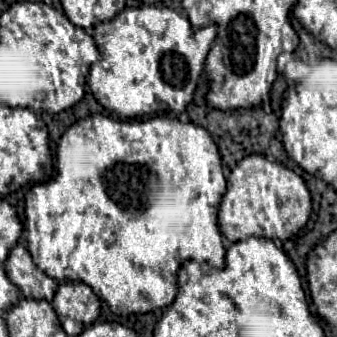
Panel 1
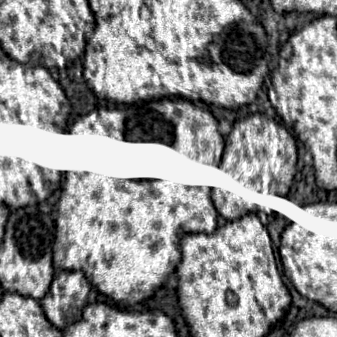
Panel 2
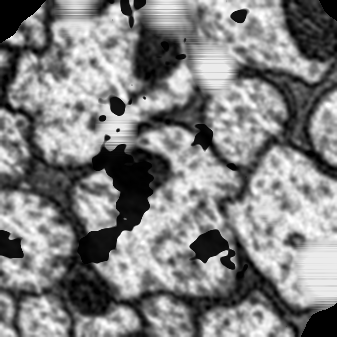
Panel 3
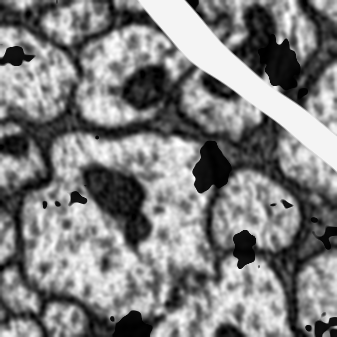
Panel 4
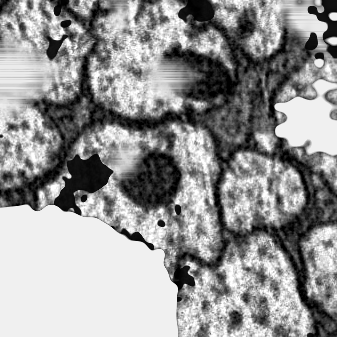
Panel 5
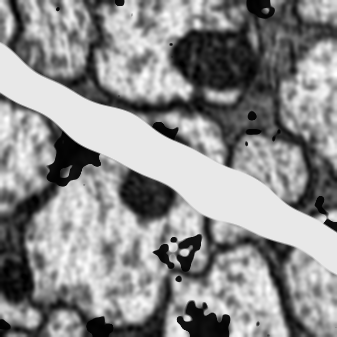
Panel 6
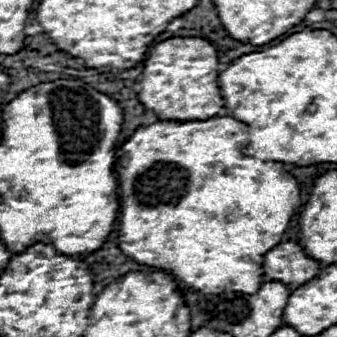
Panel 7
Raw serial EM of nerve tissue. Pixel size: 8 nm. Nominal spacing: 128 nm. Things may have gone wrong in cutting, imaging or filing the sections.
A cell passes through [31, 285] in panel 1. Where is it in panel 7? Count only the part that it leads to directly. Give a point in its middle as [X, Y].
[251, 318]

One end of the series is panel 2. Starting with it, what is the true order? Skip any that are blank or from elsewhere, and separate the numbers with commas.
2, 3, 7, 6, 5, 1, 4

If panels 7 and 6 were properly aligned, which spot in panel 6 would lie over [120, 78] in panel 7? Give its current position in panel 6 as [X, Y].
[267, 109]

